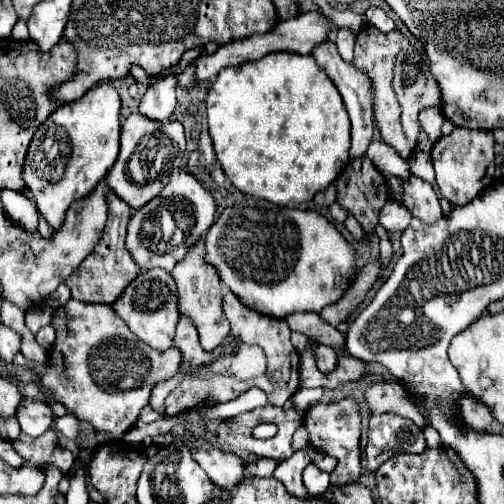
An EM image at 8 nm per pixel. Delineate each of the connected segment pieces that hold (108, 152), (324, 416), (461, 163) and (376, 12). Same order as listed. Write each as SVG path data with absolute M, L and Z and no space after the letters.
M100 84L92 90L88 90L82 98L62 104L58 110L54 110L48 120L38 128L34 134L28 154L26 154L26 164L24 164L24 180L28 190L36 198L36 208L52 228L58 228L64 220L66 210L78 202L84 200L96 186L98 182L110 172L114 166L114 160L118 158L120 152L120 96L118 92L108 86Z
M350 398L340 400L340 402L330 402L330 404L314 404L308 412L306 412L306 420L304 426L308 428L310 434L310 444L328 454L334 456L338 460L338 466L334 468L332 476L332 486L344 486L350 482L356 482L360 478L360 412L358 412L358 404Z
M456 126L452 134L442 136L434 144L432 164L442 196L452 204L468 204L494 182L494 136L488 130L468 130Z
M368 8L368 12L366 12L366 20L372 24L372 26L376 26L378 30L382 30L382 32L392 32L394 28L396 28L396 24L394 24L394 20L382 10L382 8Z

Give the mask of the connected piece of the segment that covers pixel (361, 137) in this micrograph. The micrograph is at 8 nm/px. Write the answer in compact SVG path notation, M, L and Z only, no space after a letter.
M326 42L326 44L320 44L318 48L314 48L312 52L316 64L332 78L332 82L336 84L342 100L344 100L344 106L348 110L348 116L350 116L351 123L351 146L350 157L360 156L360 154L366 154L366 148L372 140L372 130L374 130L374 110L372 110L372 84L370 84L370 78L362 72L362 70L356 70L352 64L344 62L336 50L336 44L332 42Z

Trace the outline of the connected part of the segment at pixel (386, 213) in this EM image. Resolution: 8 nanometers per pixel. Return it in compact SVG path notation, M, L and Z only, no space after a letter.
M388 200L384 204L384 208L380 210L380 216L378 216L378 222L390 230L390 232L402 232L410 226L410 220L412 220L412 214L406 206L398 204L396 200Z

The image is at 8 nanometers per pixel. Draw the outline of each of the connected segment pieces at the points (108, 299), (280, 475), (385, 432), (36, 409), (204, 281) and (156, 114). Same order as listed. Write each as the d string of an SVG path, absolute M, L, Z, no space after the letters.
M114 192L106 194L106 204L108 204L108 220L94 252L90 252L90 256L82 260L76 272L72 272L66 278L66 286L70 288L72 298L80 302L112 304L114 300L118 300L124 288L140 274L138 264L134 264L134 258L130 256L130 252L126 252L126 224L130 222L130 216L132 216L130 206L122 202Z
M298 450L298 452L294 452L288 460L280 462L272 476L274 476L276 480L280 480L292 496L298 496L300 500L304 500L304 498L314 498L314 496L308 492L308 488L304 486L304 482L302 482L302 470L304 470L308 464L310 464L310 458L308 458L302 450Z
M380 414L370 418L370 456L368 470L376 472L396 452L420 454L426 450L426 438L422 428L412 420L396 414Z
M26 398L24 406L18 410L18 422L24 434L42 436L52 426L54 414L48 404Z
M200 240L190 252L188 256L176 264L176 268L172 270L172 278L176 282L176 292L178 292L178 312L180 316L188 316L200 336L200 344L202 348L214 350L230 332L230 326L222 314L222 284L218 282L218 274L216 270L204 262L204 242Z
M168 76L160 80L158 84L150 86L142 100L140 100L140 114L154 120L154 122L166 122L176 106L176 78Z

